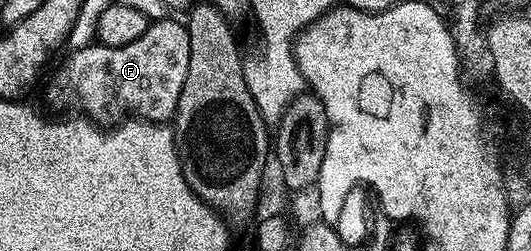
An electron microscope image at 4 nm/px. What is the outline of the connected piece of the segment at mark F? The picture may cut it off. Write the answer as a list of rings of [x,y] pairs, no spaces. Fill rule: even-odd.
[[[165,17],[159,18],[155,21],[149,22],[148,28],[136,41],[132,41],[128,45],[122,45],[120,48],[110,48],[101,45],[89,45],[87,47],[75,48],[71,53],[72,56],[57,69],[52,75],[52,80],[48,83],[48,99],[56,107],[81,107],[83,114],[89,120],[95,121],[97,124],[105,125],[112,119],[112,107],[121,107],[124,111],[129,111],[129,116],[138,119],[147,119],[149,123],[164,123],[171,120],[176,113],[176,106],[178,105],[178,97],[182,93],[182,81],[186,81],[186,69],[190,69],[190,33],[187,26],[183,22],[175,23],[175,18]]]

